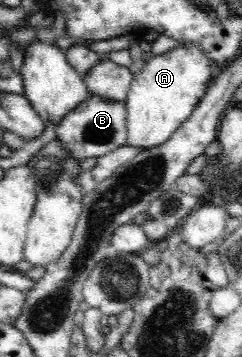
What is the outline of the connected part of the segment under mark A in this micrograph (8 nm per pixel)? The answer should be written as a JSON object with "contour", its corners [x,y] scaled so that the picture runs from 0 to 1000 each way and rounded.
{"contour":[[[798,118],[632,154],[587,196],[550,213],[517,289],[529,303],[525,403],[554,415],[620,415],[694,392],[702,375],[760,345],[843,269],[851,235],[876,218],[872,168]]]}

